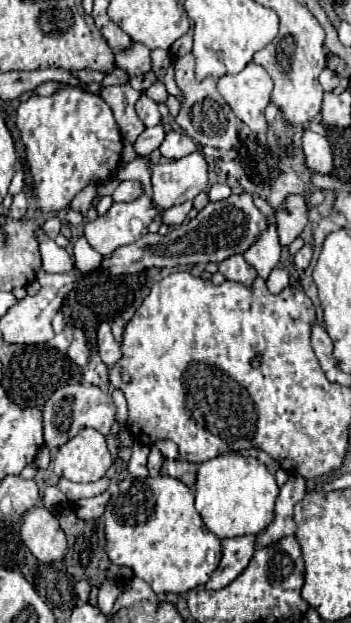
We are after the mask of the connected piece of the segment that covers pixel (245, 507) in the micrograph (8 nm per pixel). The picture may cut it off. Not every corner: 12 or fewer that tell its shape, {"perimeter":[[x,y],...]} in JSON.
{"perimeter":[[256,458],[198,468],[196,510],[220,540],[262,532],[278,484]]}

